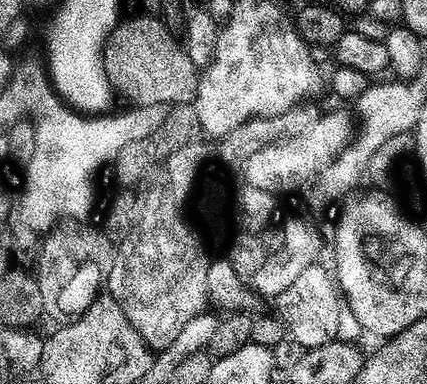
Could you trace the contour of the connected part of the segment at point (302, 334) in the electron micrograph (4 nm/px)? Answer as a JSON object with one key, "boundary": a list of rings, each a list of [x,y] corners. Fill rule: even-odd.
{"boundary":[[[318,263],[307,267],[307,271],[302,271],[295,283],[283,291],[283,295],[275,298],[277,305],[276,312],[285,325],[286,334],[297,345],[301,345],[302,350],[314,349],[323,343],[331,343],[338,340],[339,315],[343,308],[343,297],[339,292],[339,285],[335,280],[334,274],[329,273],[323,267],[324,264]]]}

